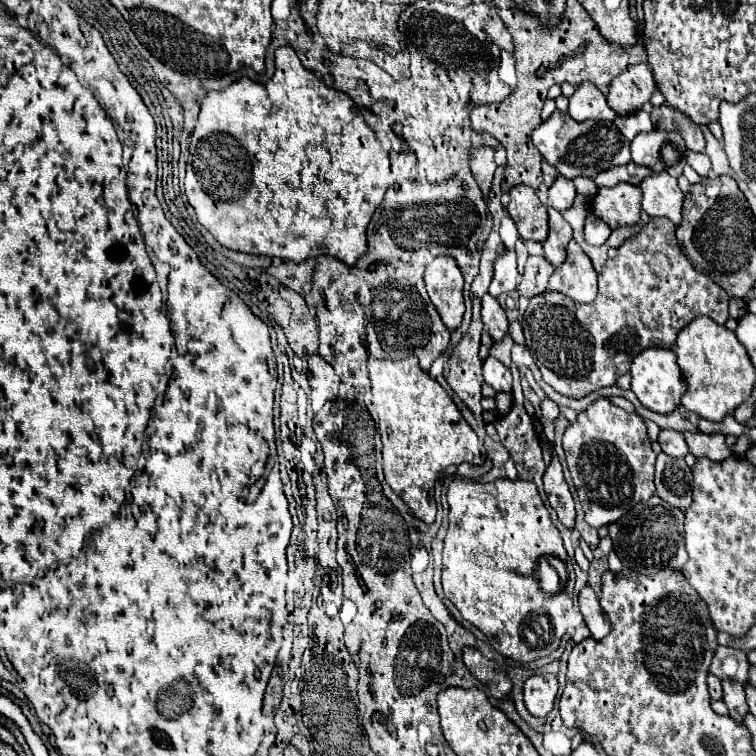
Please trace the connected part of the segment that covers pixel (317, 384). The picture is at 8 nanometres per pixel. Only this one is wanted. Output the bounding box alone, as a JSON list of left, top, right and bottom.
[307,354,341,400]

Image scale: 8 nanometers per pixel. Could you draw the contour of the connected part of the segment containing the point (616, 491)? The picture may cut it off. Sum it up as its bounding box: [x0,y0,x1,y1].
[563,398,655,528]

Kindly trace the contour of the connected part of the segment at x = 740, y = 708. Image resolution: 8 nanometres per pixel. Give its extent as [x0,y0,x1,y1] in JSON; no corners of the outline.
[723,680,747,724]

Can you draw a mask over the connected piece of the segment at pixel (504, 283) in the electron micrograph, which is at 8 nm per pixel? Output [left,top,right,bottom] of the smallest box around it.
[489,250,519,298]

